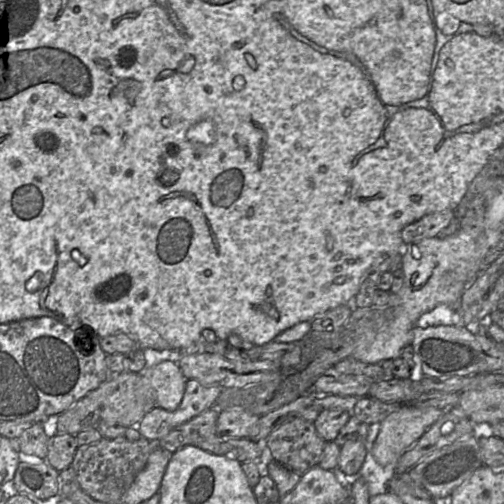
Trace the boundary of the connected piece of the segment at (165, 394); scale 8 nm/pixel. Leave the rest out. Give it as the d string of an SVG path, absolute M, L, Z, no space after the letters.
M162 361L150 369L144 368L145 375L156 392L156 406L167 411L177 409L185 392L187 379L175 362Z

